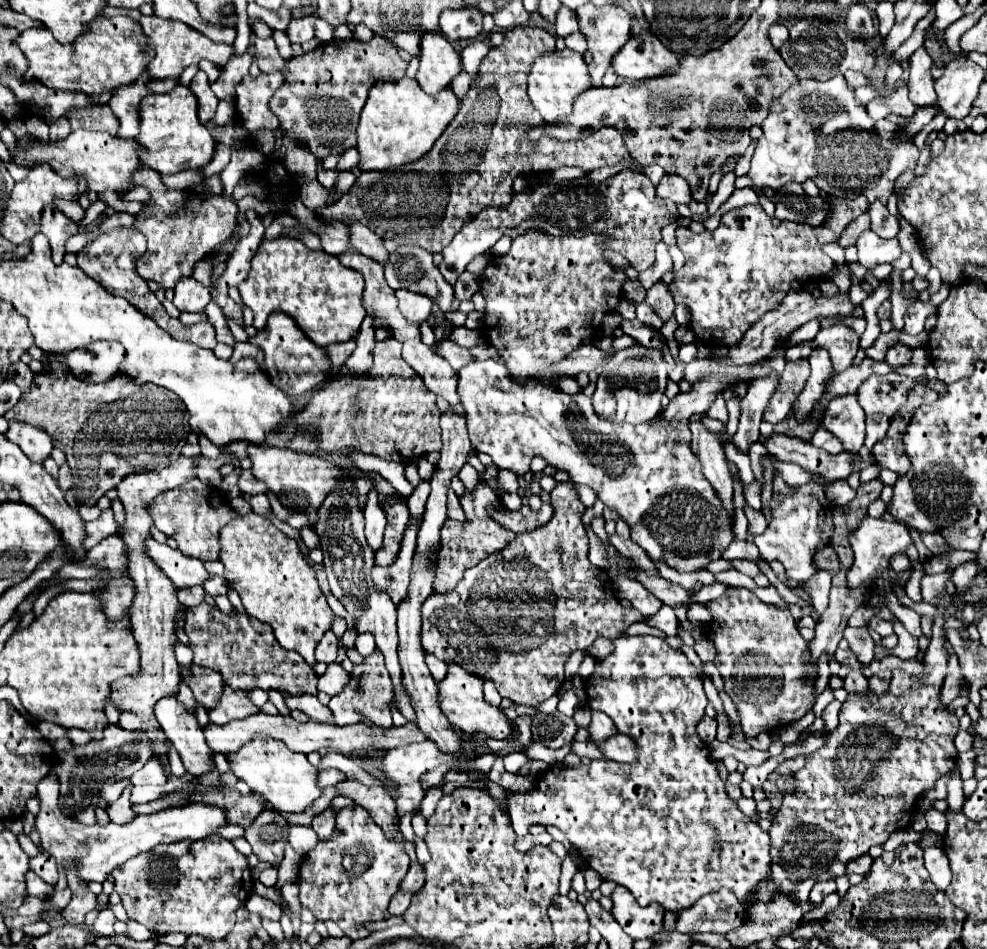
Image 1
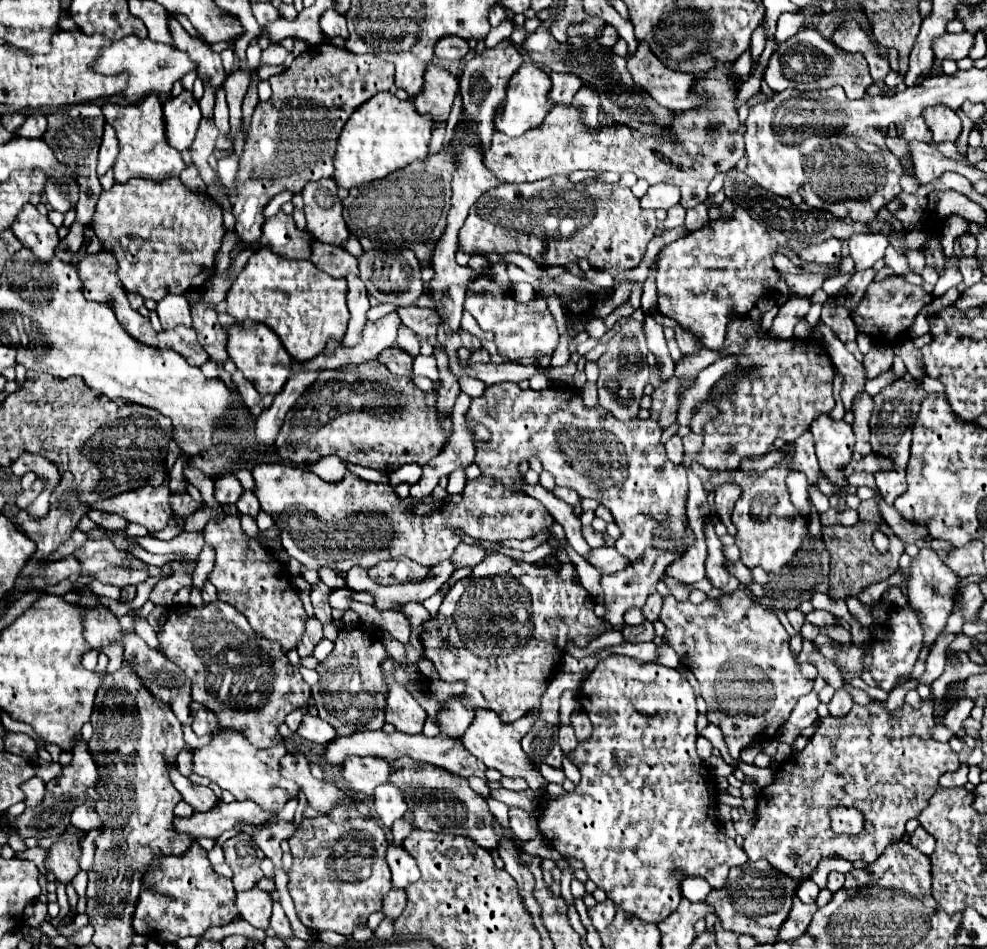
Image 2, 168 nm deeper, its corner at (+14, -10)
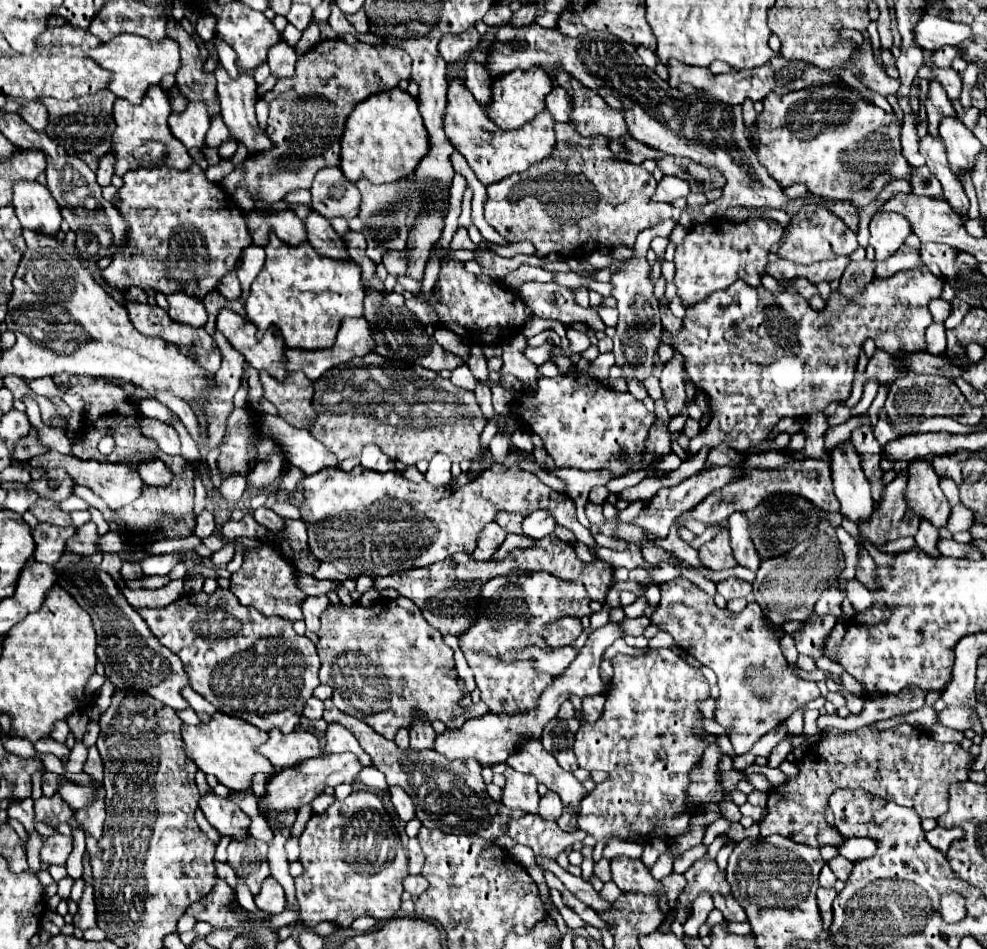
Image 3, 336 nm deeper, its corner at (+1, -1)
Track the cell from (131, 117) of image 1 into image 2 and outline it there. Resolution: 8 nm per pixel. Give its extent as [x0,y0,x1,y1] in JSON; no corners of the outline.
[97,124,119,176]

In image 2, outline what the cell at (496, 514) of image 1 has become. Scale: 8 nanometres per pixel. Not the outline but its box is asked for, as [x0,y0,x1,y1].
[251,464,553,568]

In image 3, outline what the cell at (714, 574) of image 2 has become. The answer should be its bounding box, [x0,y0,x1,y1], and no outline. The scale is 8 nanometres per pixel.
[716,577,752,601]

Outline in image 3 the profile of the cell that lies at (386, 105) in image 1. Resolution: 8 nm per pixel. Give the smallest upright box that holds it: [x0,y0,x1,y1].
[340,87,430,183]

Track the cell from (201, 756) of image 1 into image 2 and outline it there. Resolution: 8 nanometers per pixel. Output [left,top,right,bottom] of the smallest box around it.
[169,764,217,812]

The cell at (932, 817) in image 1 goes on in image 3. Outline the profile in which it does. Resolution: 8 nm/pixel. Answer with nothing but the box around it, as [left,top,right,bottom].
[926,827,960,853]

